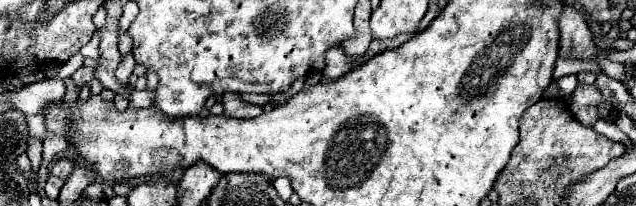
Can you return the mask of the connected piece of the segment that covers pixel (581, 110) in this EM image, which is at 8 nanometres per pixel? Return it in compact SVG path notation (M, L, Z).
M577 84L575 92L573 92L573 100L569 104L573 116L581 122L591 126L599 116L595 112L595 108L603 102L601 92L597 90L597 86L587 86L587 84Z

